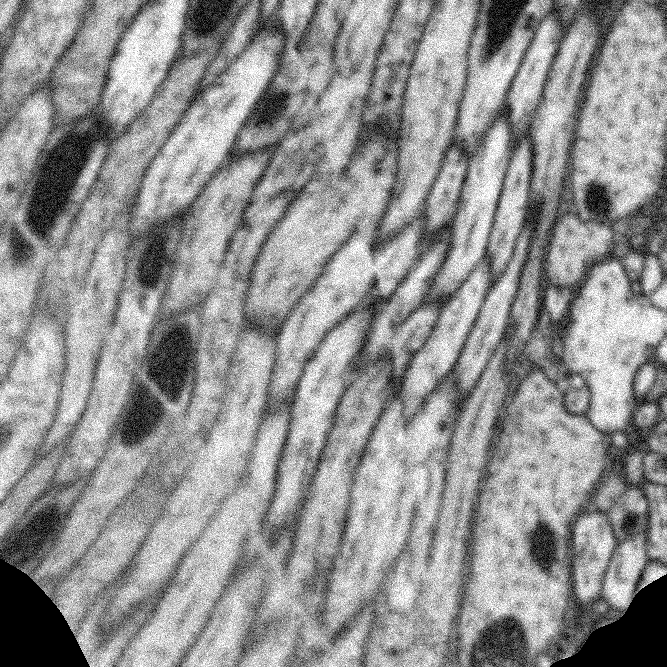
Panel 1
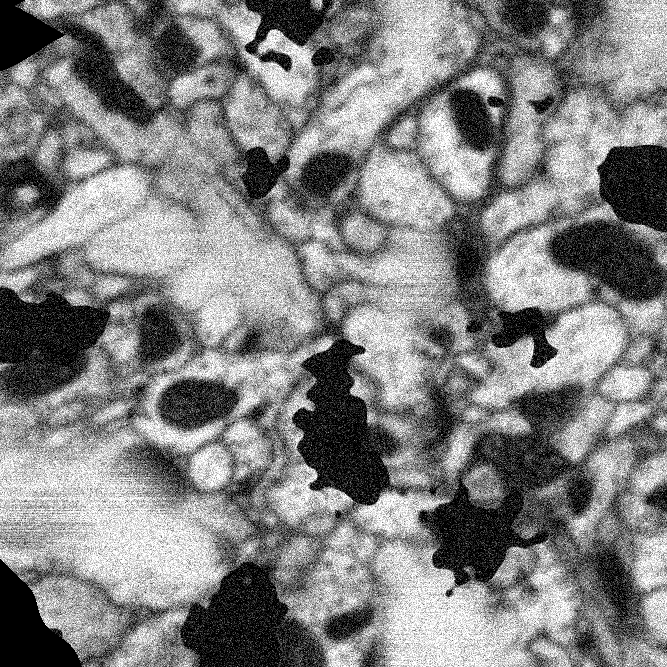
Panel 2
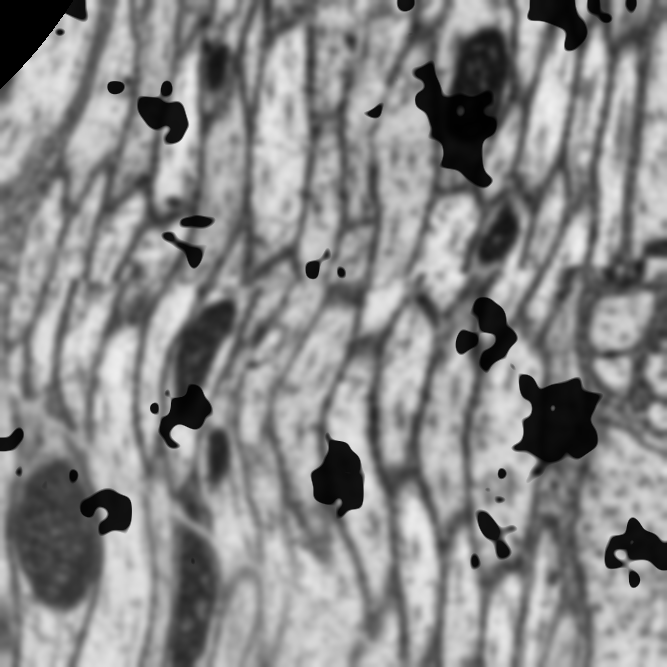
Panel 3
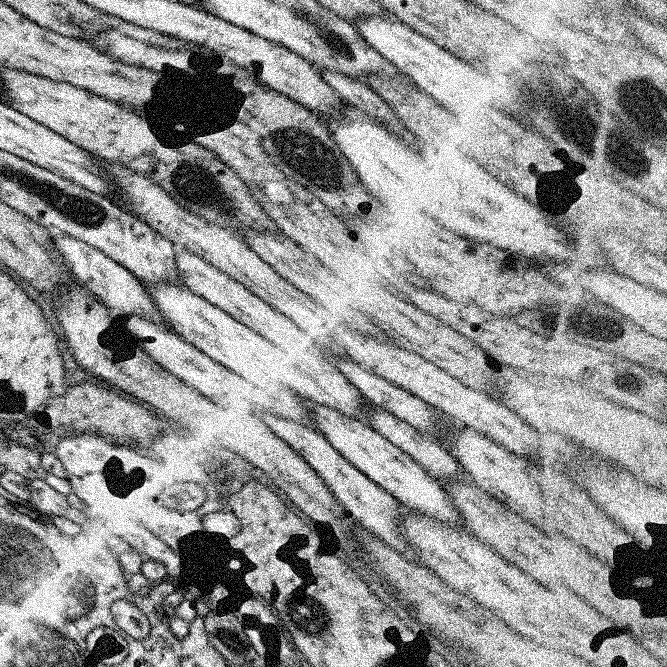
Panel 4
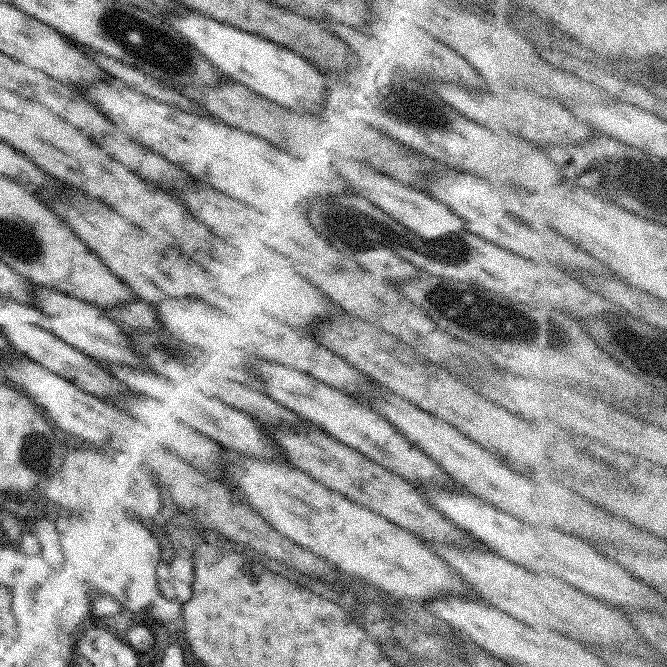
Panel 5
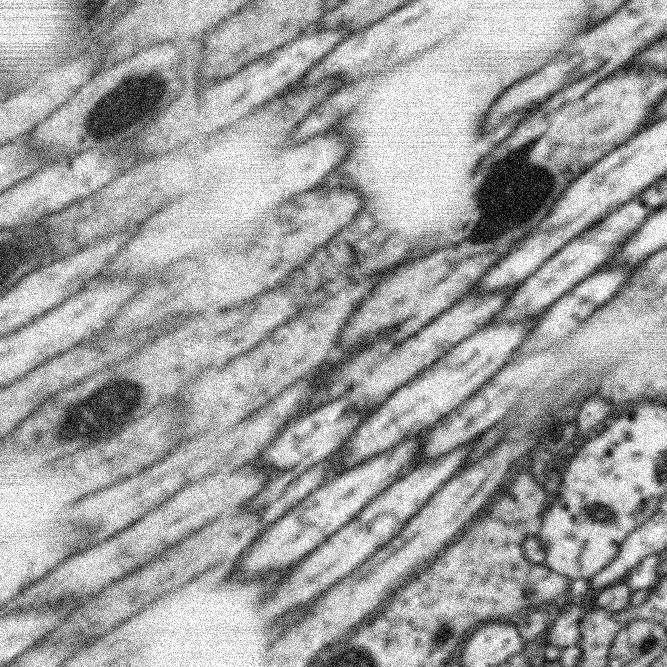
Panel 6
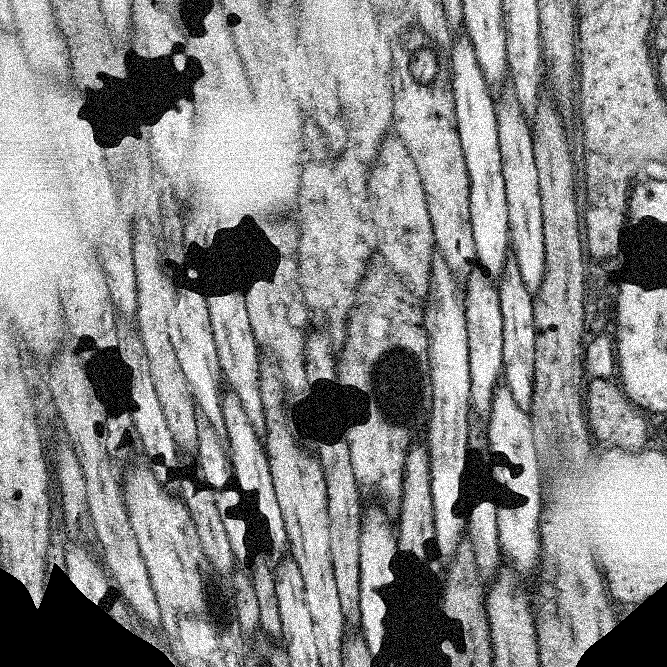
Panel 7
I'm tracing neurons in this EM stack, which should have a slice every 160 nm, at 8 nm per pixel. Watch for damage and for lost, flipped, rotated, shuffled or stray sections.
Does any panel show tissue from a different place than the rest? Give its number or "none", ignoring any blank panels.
2

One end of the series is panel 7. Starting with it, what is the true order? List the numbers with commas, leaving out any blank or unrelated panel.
7, 6, 4, 1, 5, 3

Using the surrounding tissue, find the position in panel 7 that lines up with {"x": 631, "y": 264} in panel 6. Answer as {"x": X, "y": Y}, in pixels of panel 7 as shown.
{"x": 530, "y": 459}

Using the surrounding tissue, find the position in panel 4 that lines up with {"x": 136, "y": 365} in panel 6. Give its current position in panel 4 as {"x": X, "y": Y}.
{"x": 624, "y": 360}

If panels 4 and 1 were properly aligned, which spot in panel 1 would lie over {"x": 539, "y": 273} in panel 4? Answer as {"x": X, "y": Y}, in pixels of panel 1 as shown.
{"x": 139, "y": 324}

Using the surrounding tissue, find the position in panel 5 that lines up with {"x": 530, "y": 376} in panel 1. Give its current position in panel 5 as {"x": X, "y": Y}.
{"x": 217, "y": 537}

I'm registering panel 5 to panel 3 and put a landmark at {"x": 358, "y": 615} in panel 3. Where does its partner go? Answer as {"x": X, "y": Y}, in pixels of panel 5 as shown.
{"x": 526, "y": 483}

